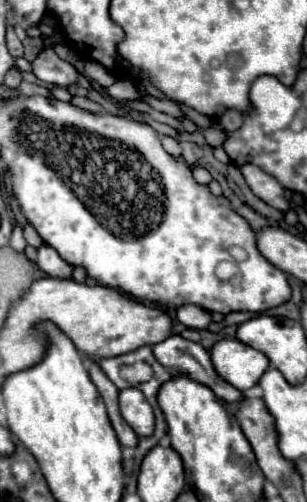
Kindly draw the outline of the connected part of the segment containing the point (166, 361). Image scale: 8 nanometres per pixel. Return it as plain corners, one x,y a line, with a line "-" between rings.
170,336
164,342
154,344
152,352
166,370
174,374
184,372
196,382
210,386
224,402
242,402
244,394
218,376
210,362
210,354
198,342
184,340
182,336

